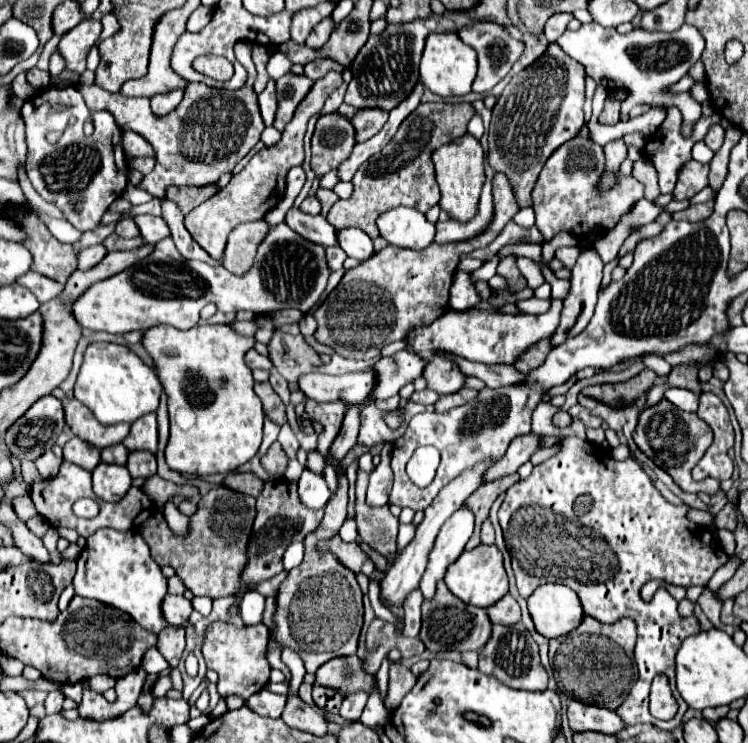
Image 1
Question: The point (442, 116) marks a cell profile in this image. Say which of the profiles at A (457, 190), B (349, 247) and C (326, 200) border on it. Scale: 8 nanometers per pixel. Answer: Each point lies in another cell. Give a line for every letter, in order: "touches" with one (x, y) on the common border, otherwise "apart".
A: touches (433, 164)
B: touches (359, 229)
C: touches (332, 206)

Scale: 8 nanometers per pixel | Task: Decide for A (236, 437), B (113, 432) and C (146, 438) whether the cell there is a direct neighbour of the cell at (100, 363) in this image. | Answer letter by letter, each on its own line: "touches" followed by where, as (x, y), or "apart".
A: touches (158, 379)
B: touches (96, 417)
C: touches (141, 416)

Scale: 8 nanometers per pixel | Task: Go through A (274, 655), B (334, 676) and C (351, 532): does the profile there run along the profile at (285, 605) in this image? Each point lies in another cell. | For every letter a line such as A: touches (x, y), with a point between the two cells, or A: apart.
A: touches (277, 641)
B: touches (333, 658)
C: touches (341, 525)

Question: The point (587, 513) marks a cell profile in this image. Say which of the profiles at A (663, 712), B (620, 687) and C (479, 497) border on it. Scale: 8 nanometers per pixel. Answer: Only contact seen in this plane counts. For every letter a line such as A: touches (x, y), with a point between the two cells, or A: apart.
A: touches (671, 693)
B: touches (633, 648)
C: touches (512, 485)

